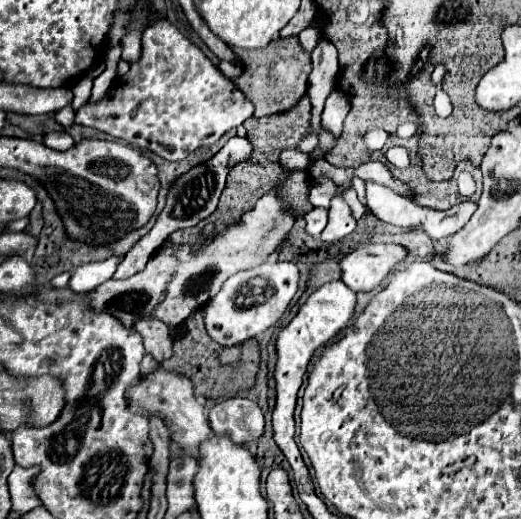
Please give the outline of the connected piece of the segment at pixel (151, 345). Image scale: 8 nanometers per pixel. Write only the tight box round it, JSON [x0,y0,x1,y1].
[135,320,171,362]

